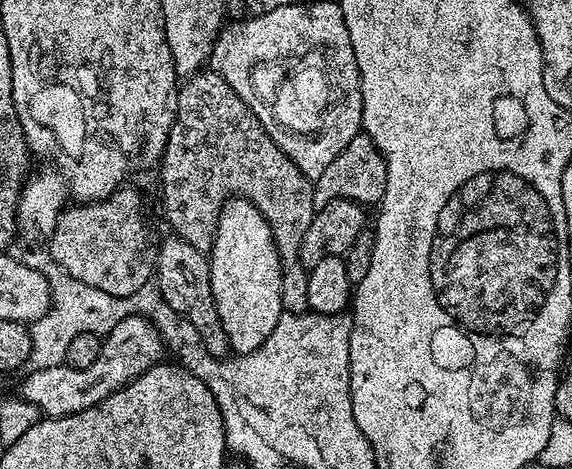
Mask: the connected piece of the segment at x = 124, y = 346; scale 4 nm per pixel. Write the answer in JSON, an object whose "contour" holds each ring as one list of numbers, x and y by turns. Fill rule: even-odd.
{"contour":[[132,315,119,321,119,325,109,331,108,338,113,339,113,355,109,349,102,349,99,357,87,369,71,369,62,365,30,370,30,375,21,383,20,398,26,403,34,403,38,412,45,417,58,419,64,415,74,415,99,405,99,401,111,397,111,393,162,362,166,354,165,345,161,342,161,335,155,325,141,315]]}

